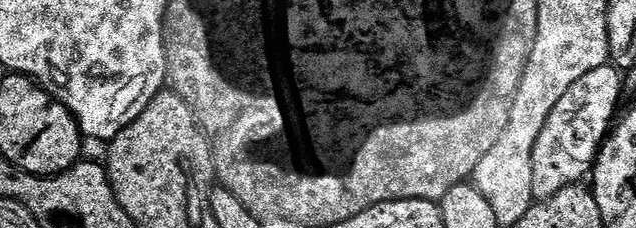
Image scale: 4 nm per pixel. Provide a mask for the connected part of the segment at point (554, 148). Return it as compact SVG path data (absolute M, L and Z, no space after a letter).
M577 81L555 105L555 109L545 119L543 129L533 146L533 194L538 200L549 199L565 187L582 182L590 174L597 162L597 152L601 150L603 140L595 131L579 129L581 117L579 111L587 101L587 89Z

